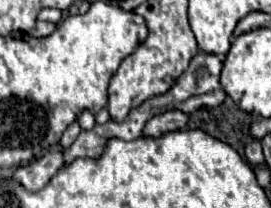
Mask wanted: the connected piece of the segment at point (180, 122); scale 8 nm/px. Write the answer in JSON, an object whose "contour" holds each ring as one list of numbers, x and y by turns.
{"contour":[[166,111,160,115,154,115,146,127,142,137,162,137,164,133,172,133,172,131,182,131,188,123,188,115,182,111]]}

